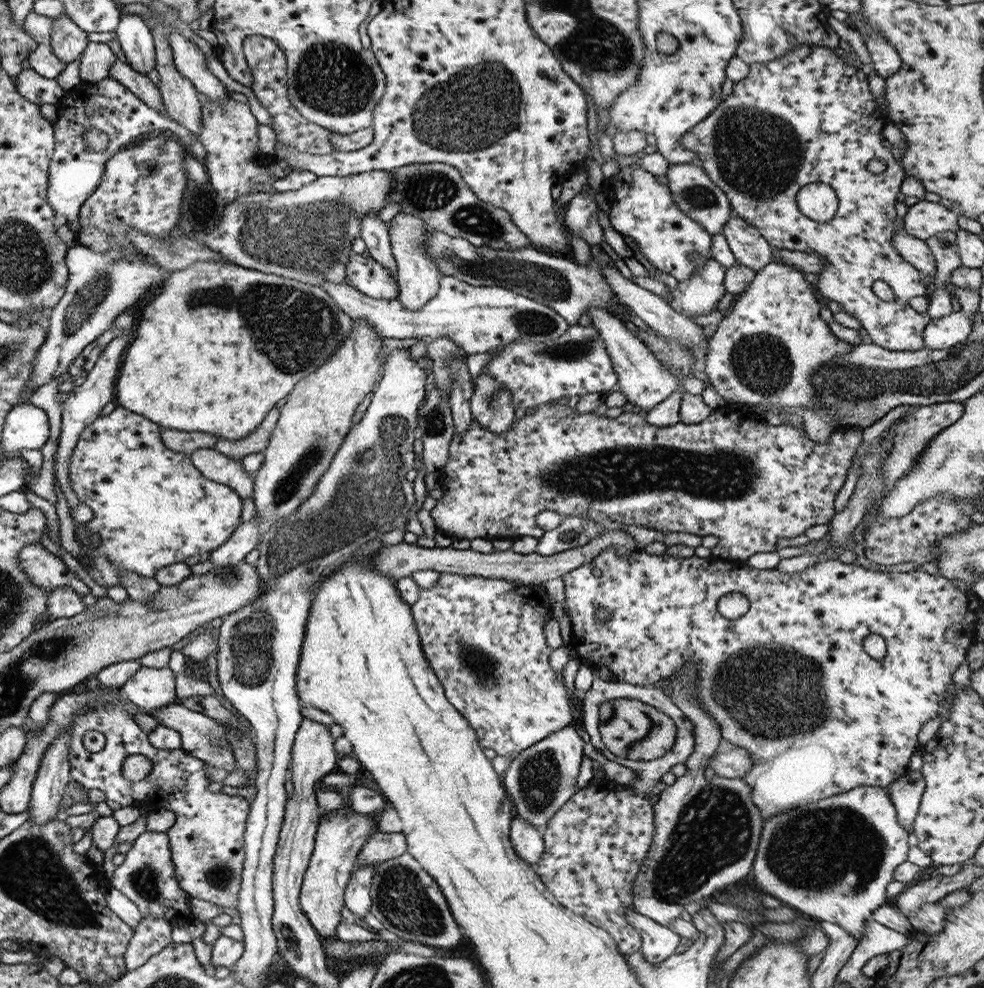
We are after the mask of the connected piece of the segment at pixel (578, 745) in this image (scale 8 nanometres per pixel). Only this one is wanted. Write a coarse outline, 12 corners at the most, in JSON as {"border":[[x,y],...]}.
{"border":[[573,724],[501,774],[516,816],[538,830],[576,792]]}

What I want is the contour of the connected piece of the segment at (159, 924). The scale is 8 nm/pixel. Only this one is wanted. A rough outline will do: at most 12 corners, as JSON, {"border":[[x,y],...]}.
{"border":[[142,919],[125,949],[124,970],[143,965],[172,941],[169,924]]}

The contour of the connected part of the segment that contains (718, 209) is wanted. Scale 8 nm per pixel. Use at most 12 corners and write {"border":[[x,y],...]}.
{"border":[[698,163],[667,167],[675,207],[710,236],[732,215]]}

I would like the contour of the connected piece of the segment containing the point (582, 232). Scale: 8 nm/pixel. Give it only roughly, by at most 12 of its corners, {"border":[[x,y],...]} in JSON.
{"border":[[578,193],[564,208],[571,236],[592,247],[604,240],[596,202]]}

